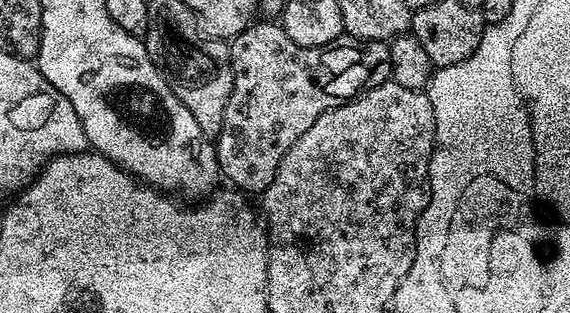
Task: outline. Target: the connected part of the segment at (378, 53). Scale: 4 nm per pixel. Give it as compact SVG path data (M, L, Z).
M253 22L251 27L230 41L228 52L232 62L232 92L230 101L226 101L222 129L214 139L221 176L225 180L228 178L235 190L256 197L263 196L270 181L274 181L274 173L278 173L282 157L290 153L294 141L298 141L298 137L302 137L302 133L306 133L306 129L310 129L322 113L356 98L365 88L377 87L392 78L391 49L387 42L349 38L331 47L303 47L294 45L294 41L286 37L279 22L260 22Z

